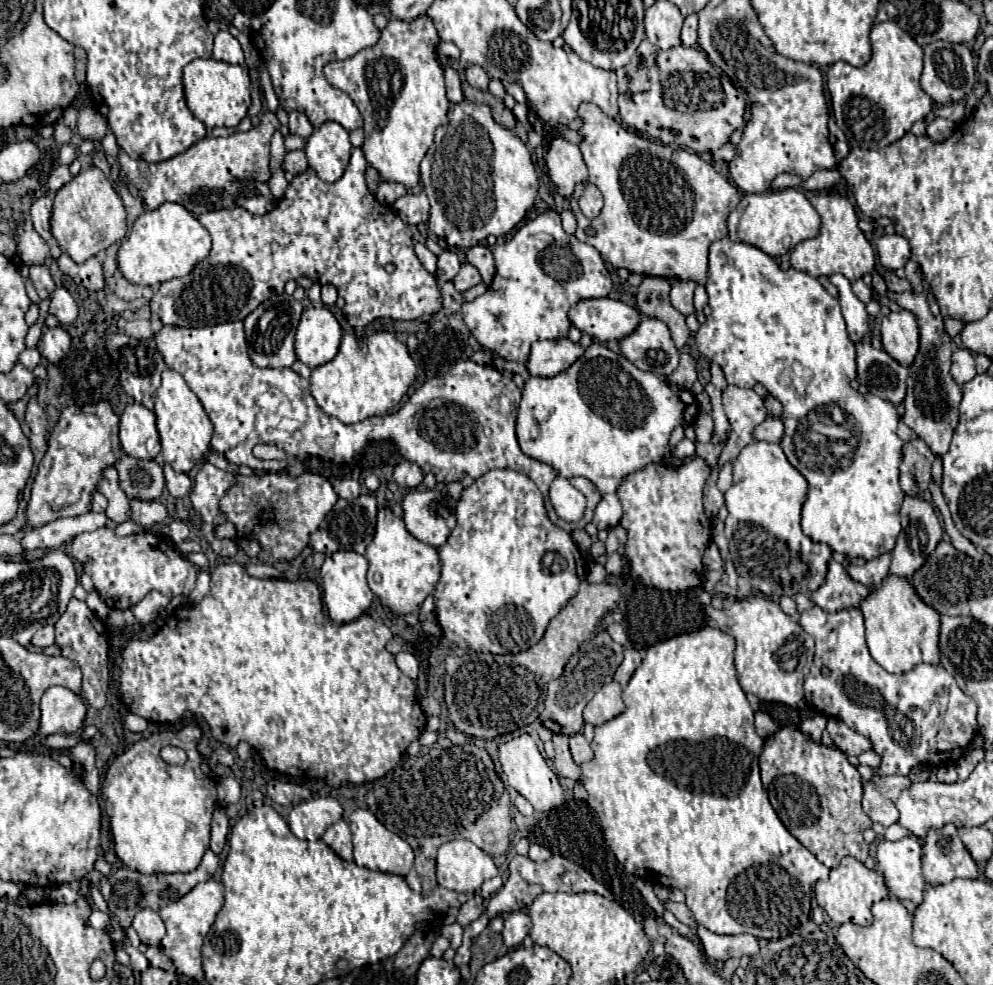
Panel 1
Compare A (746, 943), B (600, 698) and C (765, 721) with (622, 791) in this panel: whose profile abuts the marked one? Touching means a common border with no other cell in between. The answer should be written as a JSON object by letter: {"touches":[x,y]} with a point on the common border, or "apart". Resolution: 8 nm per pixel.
{"A":{"touches":[726,934]},"B":{"touches":[616,715]},"C":{"touches":[754,726]}}

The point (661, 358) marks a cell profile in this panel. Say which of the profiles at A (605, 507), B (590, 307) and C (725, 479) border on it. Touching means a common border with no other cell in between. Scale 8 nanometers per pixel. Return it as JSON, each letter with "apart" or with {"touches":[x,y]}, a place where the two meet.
{"A":{"touches":[638,367]},"B":{"touches":[632,331]},"C":"apart"}

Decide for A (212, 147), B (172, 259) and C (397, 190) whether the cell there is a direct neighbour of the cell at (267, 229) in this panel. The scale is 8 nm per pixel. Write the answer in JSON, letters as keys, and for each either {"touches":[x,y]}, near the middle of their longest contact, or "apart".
{"A":{"touches":[216,209]},"B":{"touches":[200,261]},"C":{"touches":[382,203]}}

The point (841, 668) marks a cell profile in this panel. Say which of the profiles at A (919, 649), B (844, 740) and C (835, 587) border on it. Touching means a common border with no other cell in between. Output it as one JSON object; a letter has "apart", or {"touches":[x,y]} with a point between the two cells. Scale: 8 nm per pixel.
{"A":{"touches":[877,661]},"B":{"touches":[852,729]},"C":{"touches":[836,611]}}

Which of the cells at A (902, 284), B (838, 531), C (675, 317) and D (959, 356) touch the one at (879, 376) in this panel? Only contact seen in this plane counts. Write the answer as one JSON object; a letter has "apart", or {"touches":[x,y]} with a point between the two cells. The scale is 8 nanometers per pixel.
{"A":"apart","B":{"touches":[882,398]},"C":"apart","D":"apart"}

